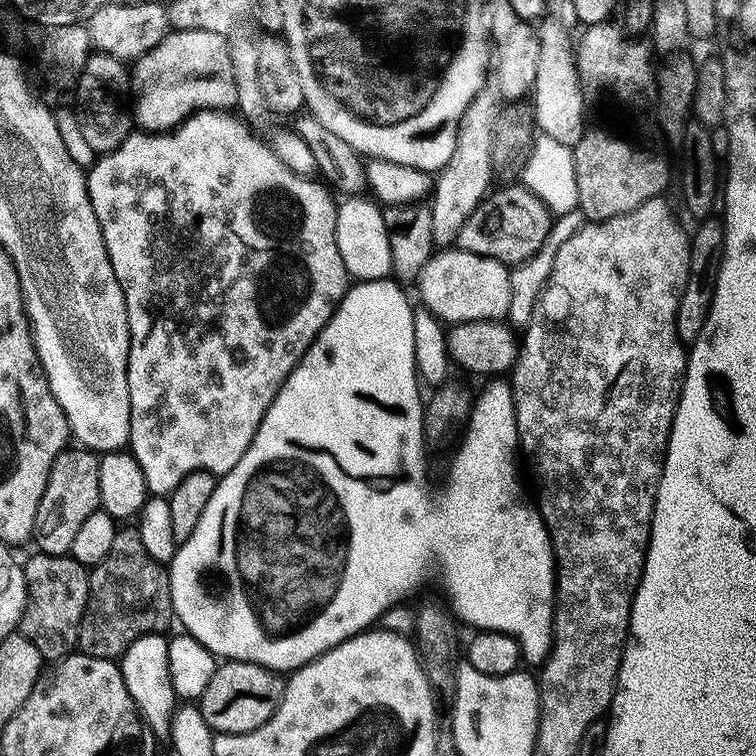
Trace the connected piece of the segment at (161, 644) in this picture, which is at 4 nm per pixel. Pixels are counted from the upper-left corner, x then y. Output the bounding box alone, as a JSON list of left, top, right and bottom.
[118,634,178,737]

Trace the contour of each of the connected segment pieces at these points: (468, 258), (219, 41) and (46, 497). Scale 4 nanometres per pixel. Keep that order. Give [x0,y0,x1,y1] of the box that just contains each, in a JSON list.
[[414,250,510,325],[130,30,236,132],[34,446,100,556]]

